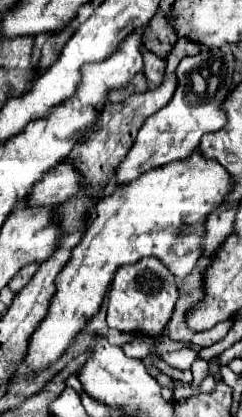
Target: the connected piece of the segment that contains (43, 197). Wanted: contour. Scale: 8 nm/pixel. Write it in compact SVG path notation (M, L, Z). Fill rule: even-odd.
M69 163L57 165L57 169L49 169L45 179L33 185L33 193L29 193L27 205L59 205L73 197L81 189L81 175Z

